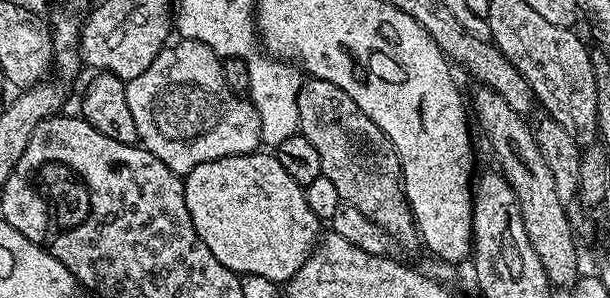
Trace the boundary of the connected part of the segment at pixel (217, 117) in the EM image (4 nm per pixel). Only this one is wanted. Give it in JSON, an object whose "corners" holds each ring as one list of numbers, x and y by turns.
{"corners":[[195,39,177,40,178,44,163,47,160,54,140,73,140,77,126,83,128,109,136,120,136,133,141,146,151,151,168,169,185,176,197,163,212,161,229,155,252,155,262,143,260,117,249,98,235,94,225,80,223,60,208,45]]}

